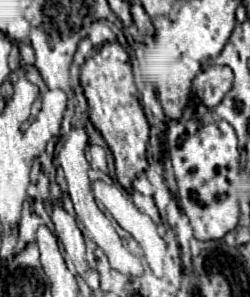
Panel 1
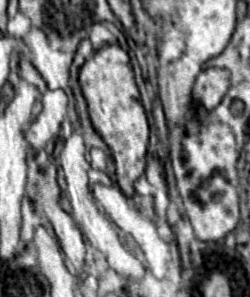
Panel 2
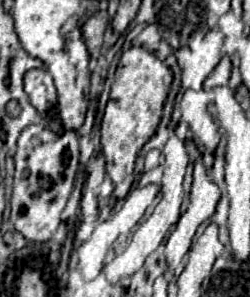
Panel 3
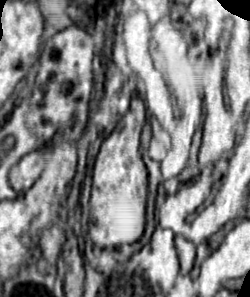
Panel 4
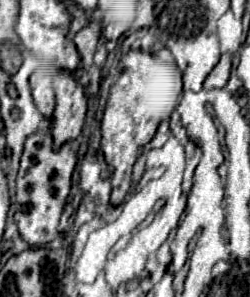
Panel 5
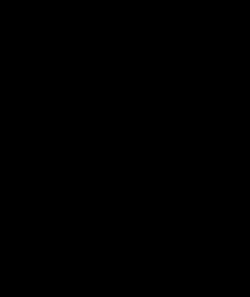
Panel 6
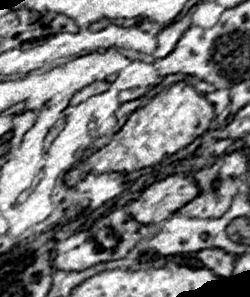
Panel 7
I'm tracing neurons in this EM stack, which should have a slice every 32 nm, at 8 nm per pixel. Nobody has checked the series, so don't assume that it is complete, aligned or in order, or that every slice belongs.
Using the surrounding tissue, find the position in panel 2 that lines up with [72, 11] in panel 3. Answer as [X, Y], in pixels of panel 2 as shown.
[177, 11]

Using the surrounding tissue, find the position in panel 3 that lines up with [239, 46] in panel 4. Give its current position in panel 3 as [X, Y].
[191, 286]

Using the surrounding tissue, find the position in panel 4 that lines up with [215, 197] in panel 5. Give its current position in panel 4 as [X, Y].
[228, 138]

